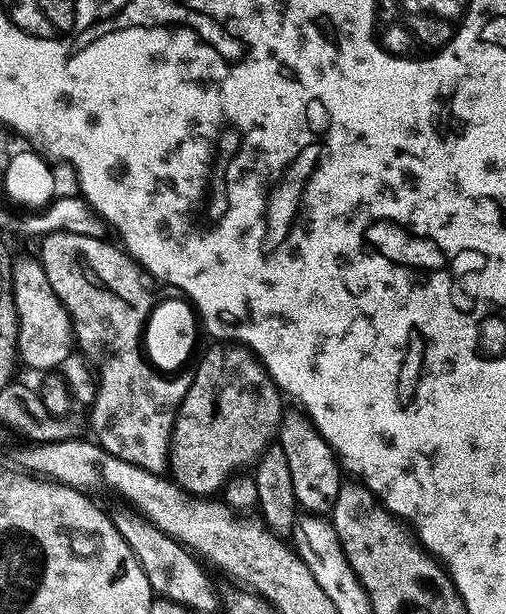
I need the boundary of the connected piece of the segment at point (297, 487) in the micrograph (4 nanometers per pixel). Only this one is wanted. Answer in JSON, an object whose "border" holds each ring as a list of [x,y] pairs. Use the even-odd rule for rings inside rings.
{"border":[[[288,411],[279,426],[277,442],[289,458],[289,475],[293,478],[293,494],[300,509],[307,514],[330,514],[341,487],[341,465],[331,447],[311,425],[302,411]]]}

